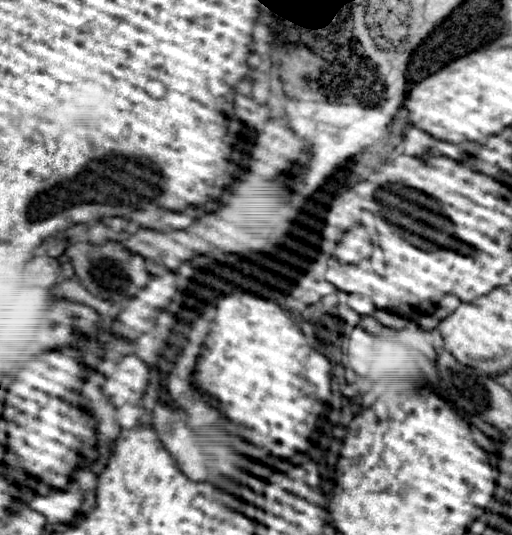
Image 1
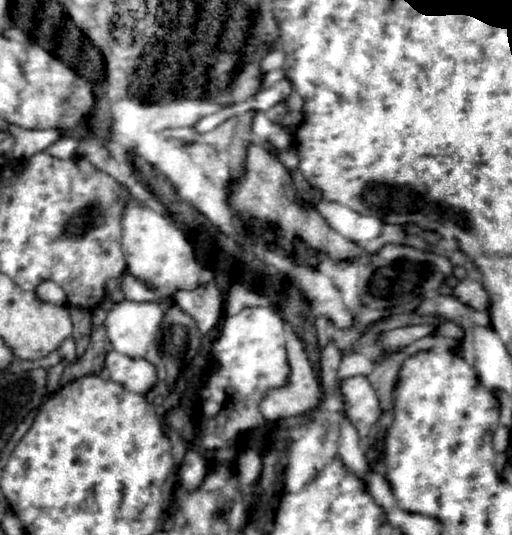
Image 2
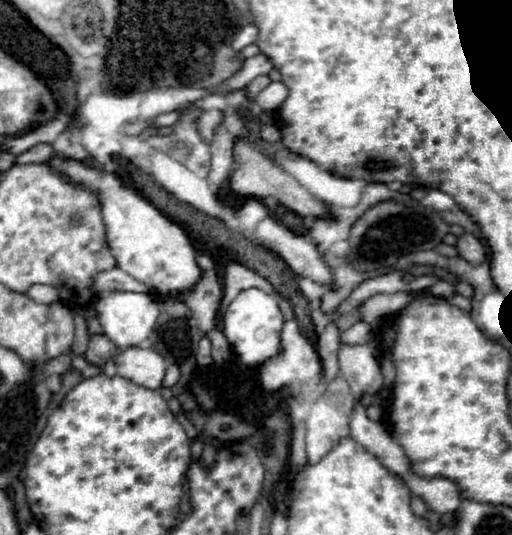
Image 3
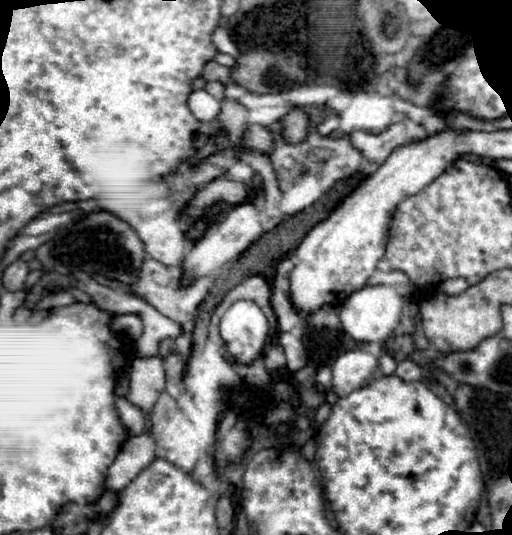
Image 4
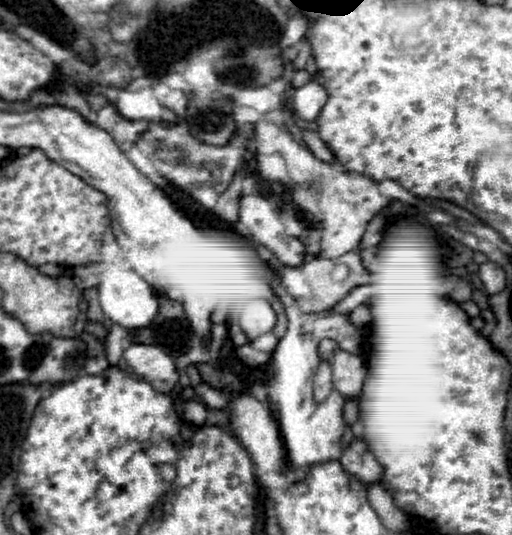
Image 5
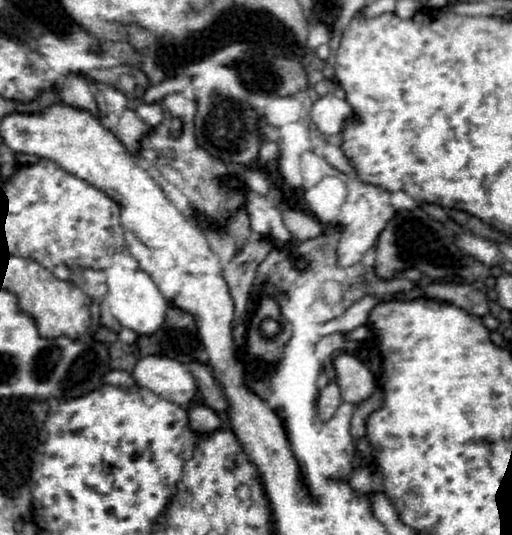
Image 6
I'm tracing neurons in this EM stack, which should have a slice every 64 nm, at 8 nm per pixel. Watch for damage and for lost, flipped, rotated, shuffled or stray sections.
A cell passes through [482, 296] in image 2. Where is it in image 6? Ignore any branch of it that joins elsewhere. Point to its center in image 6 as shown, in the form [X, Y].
[511, 294]

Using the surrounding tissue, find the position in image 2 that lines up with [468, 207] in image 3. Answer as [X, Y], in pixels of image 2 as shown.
[481, 252]

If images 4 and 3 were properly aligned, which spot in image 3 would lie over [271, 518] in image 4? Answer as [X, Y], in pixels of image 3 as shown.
[239, 509]

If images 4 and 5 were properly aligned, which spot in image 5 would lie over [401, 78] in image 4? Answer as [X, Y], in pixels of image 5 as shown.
[106, 68]

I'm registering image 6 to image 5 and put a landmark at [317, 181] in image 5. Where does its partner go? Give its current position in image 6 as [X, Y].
[330, 193]

